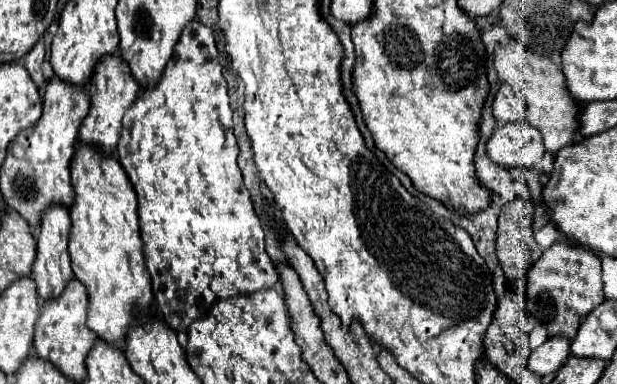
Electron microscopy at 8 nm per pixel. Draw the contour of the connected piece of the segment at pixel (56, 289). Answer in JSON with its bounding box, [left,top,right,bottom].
[33,205,73,301]

